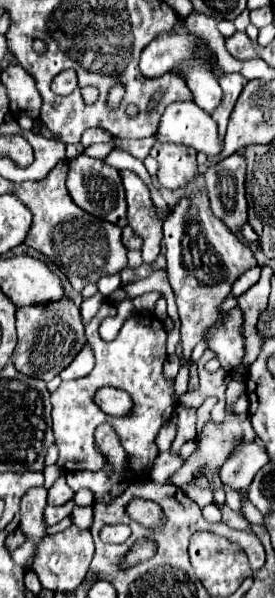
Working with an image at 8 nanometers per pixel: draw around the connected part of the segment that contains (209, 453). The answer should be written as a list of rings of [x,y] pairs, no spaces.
[[[226,413],[226,419],[222,425],[206,423],[206,433],[198,445],[198,453],[190,455],[190,459],[170,477],[170,483],[184,485],[190,483],[194,473],[208,465],[212,469],[222,467],[222,461],[230,455],[230,449],[234,447],[234,441],[254,441],[254,429],[250,425],[248,415],[232,415]]]

